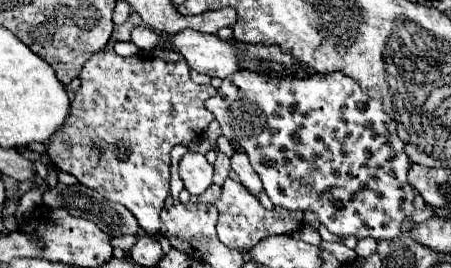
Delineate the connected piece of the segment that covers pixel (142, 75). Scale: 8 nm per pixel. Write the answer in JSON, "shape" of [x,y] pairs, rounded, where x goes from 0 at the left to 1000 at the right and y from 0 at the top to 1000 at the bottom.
{"shape":[[[220,190],[202,205],[175,272],[180,325],[157,384],[153,444],[109,519],[104,578],[122,623],[157,646],[197,705],[277,765],[330,877],[353,877],[353,795],[375,735],[375,563],[388,541],[419,541],[472,451],[472,422],[455,407],[455,369],[481,347],[468,317],[437,317],[419,287],[410,228],[370,235],[366,220],[330,220],[322,205],[268,213],[255,190]]]}

